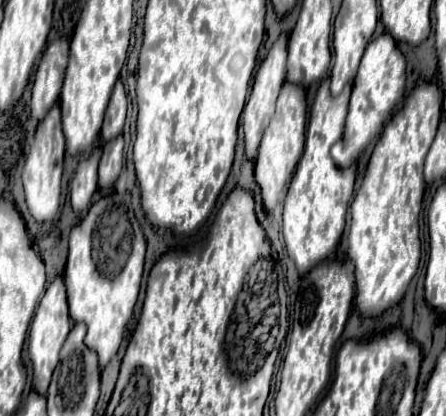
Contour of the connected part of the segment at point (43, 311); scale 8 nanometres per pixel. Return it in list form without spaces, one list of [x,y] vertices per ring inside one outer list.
[[[56,277],[48,285],[48,289],[46,289],[42,301],[40,301],[40,305],[38,305],[36,313],[34,313],[34,319],[30,323],[30,333],[28,333],[28,357],[30,357],[32,367],[34,367],[32,385],[40,395],[46,395],[46,391],[48,391],[52,373],[54,373],[56,365],[60,363],[60,349],[62,349],[62,345],[64,345],[64,341],[66,341],[72,327],[74,327],[74,321],[70,319],[70,313],[68,313],[64,279]]]

